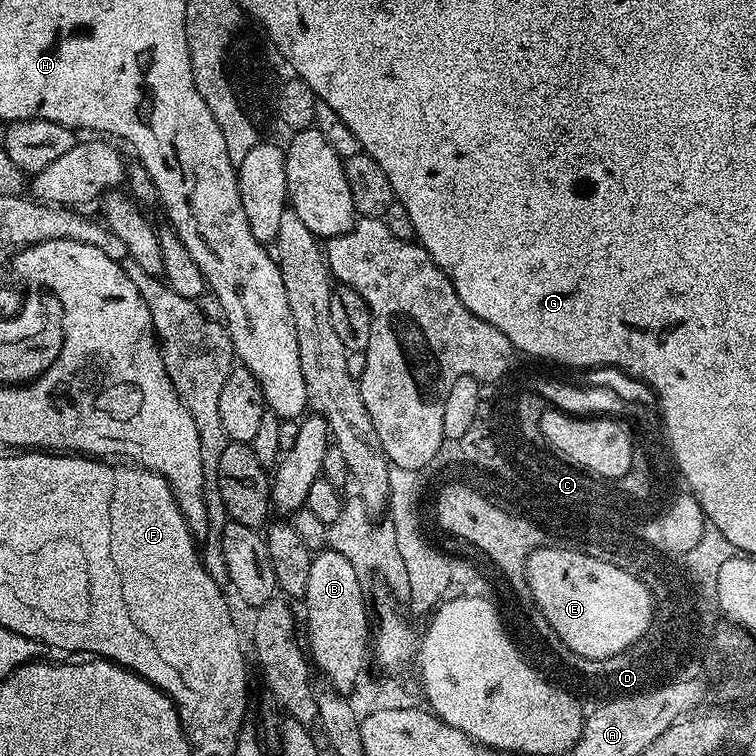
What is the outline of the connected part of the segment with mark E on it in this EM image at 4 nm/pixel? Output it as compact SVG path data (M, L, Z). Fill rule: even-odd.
M536 552L536 556L532 556L532 564L528 564L526 582L537 610L545 616L558 638L584 659L600 660L620 655L649 633L653 600L647 586L633 575L616 572L616 568L608 564L596 564L596 560L588 560L588 556L572 556L572 552Z

